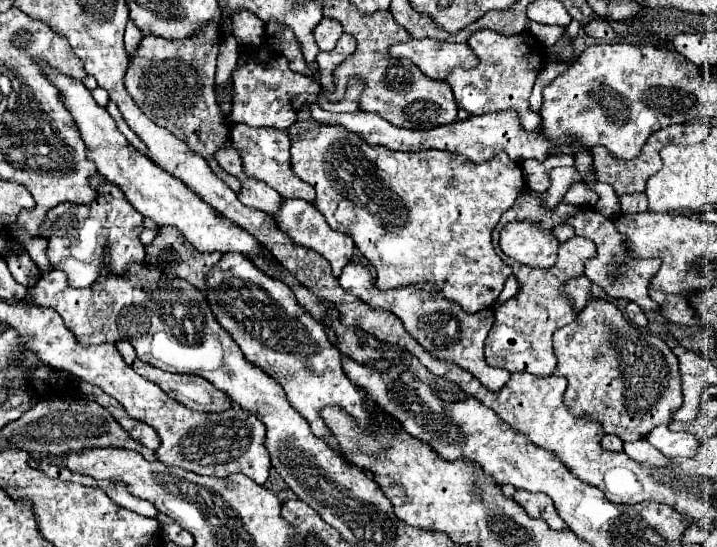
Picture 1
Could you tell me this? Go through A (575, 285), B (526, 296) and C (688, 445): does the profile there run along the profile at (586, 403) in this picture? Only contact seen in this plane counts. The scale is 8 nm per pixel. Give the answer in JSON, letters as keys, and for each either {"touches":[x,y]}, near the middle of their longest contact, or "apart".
{"A":{"touches":[584,305]},"B":{"touches":[552,342]},"C":{"touches":[655,428]}}

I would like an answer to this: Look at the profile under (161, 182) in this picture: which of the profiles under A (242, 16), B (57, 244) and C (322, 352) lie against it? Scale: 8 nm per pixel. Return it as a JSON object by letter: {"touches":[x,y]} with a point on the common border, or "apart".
{"A":"apart","B":{"touches":[124,196]},"C":{"touches":[239,253]}}

